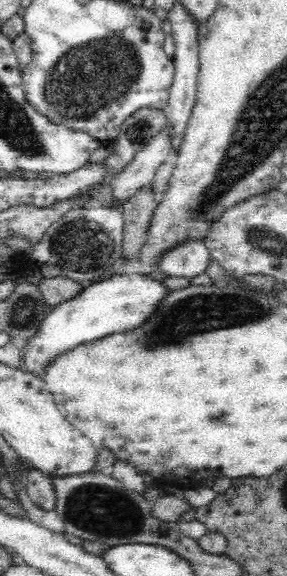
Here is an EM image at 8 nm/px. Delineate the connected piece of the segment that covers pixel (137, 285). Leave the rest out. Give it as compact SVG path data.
M132 270L120 276L113 276L109 280L87 283L75 298L53 306L39 330L27 340L20 351L21 362L25 367L23 371L37 376L53 359L73 347L144 325L156 313L157 305L168 292L159 280L139 276Z

